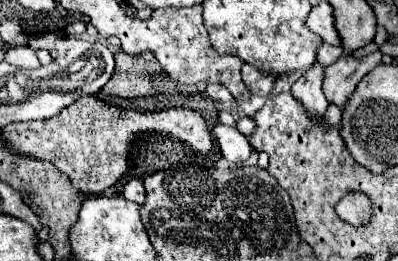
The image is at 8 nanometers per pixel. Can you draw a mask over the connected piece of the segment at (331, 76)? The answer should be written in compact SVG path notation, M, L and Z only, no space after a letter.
M374 51L364 59L340 57L334 65L326 67L322 91L328 99L328 103L334 103L336 107L344 109L348 97L352 95L352 91L356 89L360 79L368 71L372 71L376 65L380 65L380 61L382 61L382 53Z

